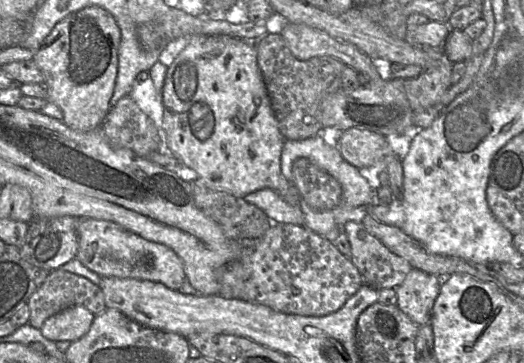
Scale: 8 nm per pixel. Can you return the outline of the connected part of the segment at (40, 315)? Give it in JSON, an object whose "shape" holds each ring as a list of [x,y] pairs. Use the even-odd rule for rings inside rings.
{"shape":[[[61,268],[49,272],[42,285],[29,298],[27,305],[30,309],[29,324],[38,329],[49,317],[71,306],[83,306],[94,315],[99,315],[106,309],[104,294],[99,285]]]}

